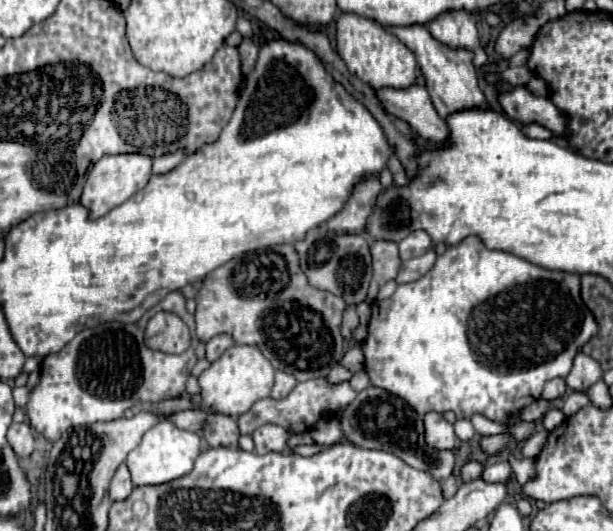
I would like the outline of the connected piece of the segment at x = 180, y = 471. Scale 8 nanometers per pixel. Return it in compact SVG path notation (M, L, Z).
M162 421L154 425L144 435L144 441L126 459L128 471L132 475L132 483L134 485L160 485L160 483L174 481L182 477L184 473L190 473L200 453L200 447L202 447L202 439L192 431L178 429L170 421Z

